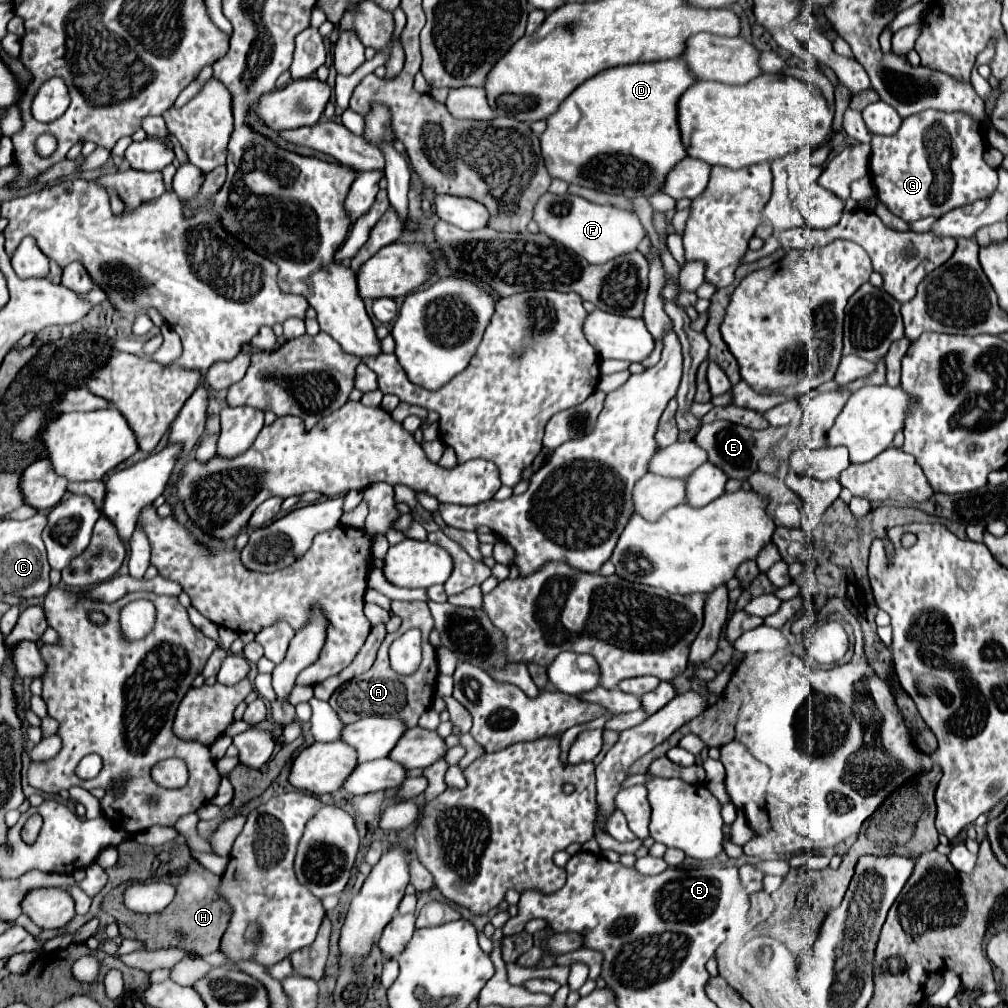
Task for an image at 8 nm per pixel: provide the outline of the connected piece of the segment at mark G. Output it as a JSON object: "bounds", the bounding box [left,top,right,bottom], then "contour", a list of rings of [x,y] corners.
{"bounds":[871,109,997,223],"contour":[[[925,109],[907,117],[891,137],[873,135],[871,147],[871,179],[877,197],[907,223],[929,215],[941,217],[951,209],[987,199],[997,187],[997,171],[983,159],[985,139],[979,123],[965,113]]]}

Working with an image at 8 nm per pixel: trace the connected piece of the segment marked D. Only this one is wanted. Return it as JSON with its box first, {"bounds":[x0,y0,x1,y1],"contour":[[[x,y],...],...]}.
{"bounds":[541,59,695,197],"contour":[[[683,59],[639,63],[613,67],[597,77],[585,81],[561,107],[549,115],[547,129],[541,139],[541,155],[551,177],[563,179],[569,185],[581,185],[611,195],[639,197],[659,191],[665,175],[685,159],[685,147],[677,127],[677,101],[679,95],[695,81]]]}

